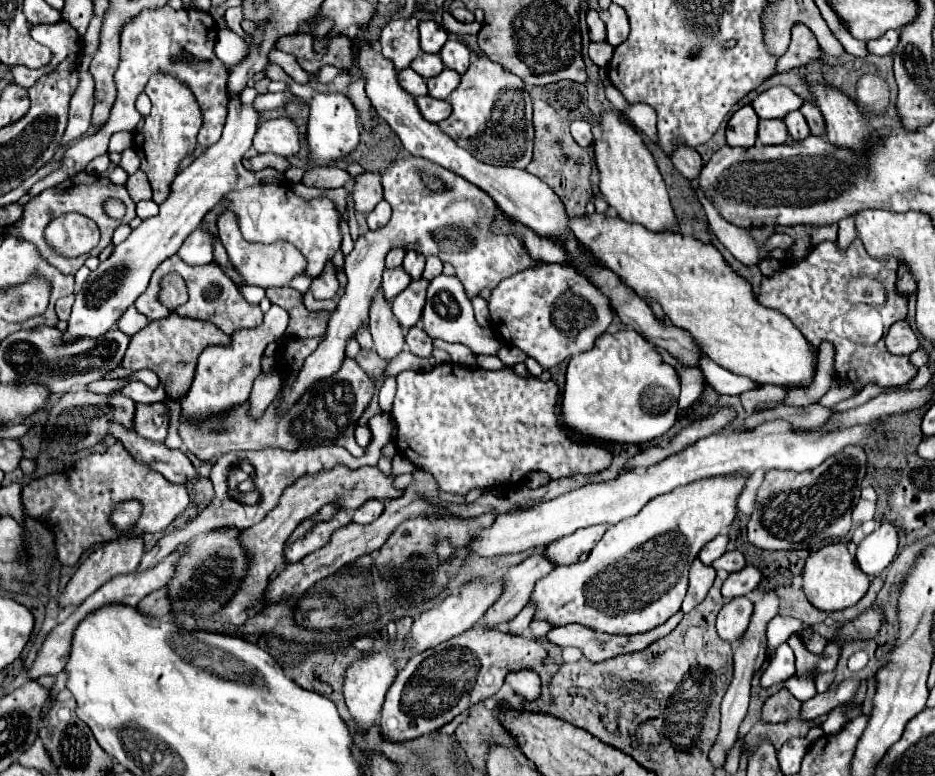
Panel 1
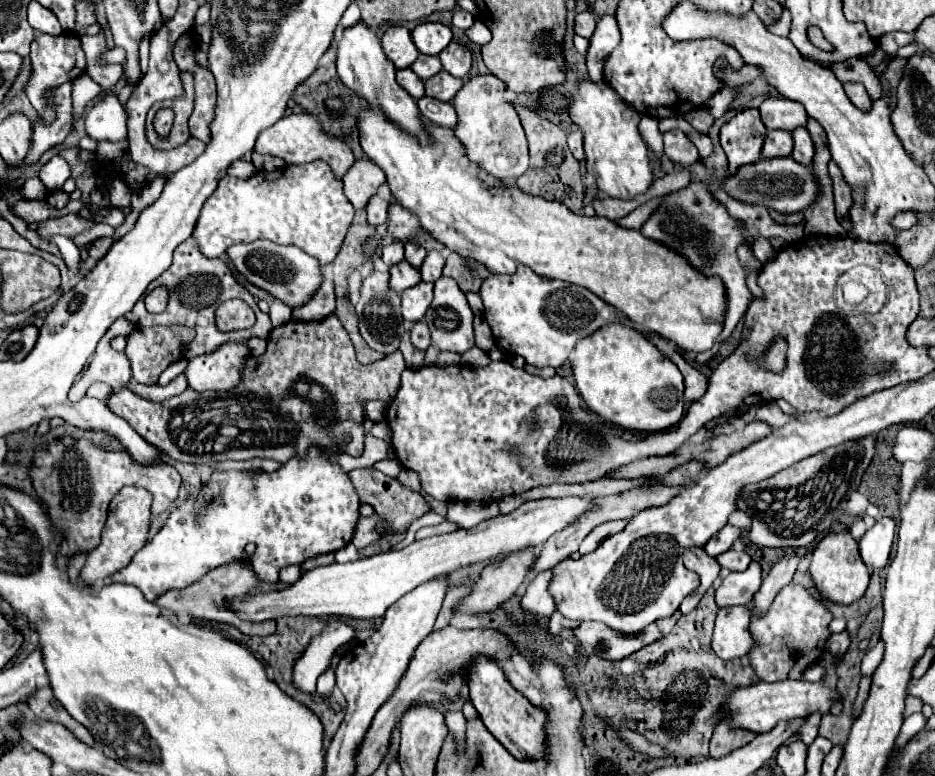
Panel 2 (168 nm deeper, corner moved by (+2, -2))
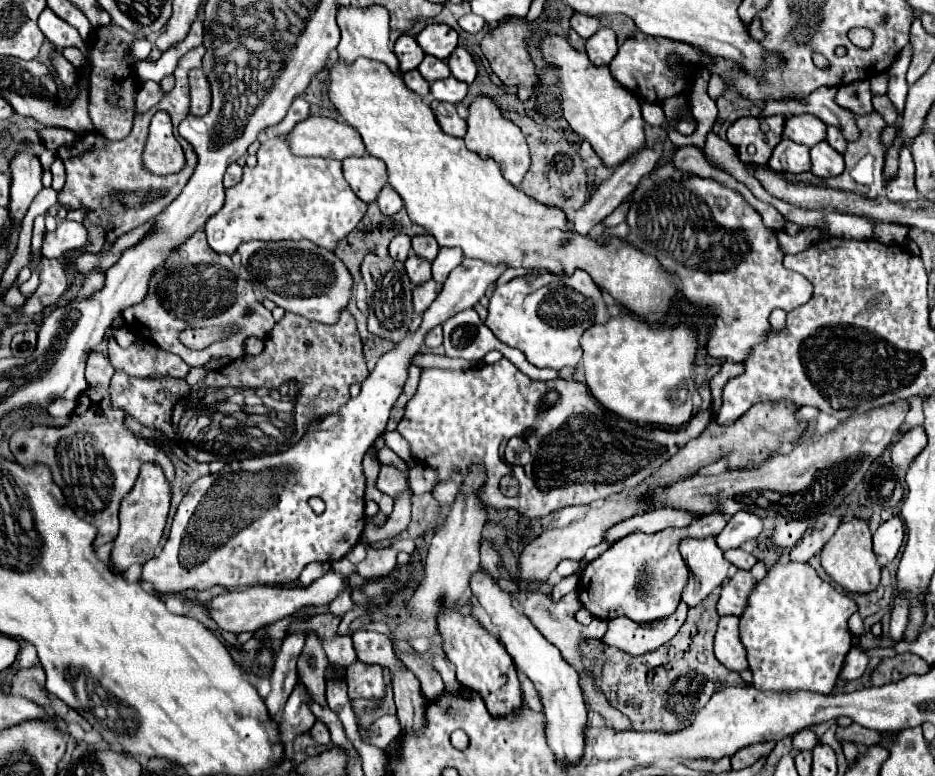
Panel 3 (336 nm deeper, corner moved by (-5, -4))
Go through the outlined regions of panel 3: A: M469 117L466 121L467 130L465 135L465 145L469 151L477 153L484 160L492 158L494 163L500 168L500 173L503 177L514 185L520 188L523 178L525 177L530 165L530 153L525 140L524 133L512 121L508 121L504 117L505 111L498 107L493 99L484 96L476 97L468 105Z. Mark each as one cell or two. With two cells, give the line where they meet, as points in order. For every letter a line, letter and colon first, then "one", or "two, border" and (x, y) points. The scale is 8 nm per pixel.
A: one

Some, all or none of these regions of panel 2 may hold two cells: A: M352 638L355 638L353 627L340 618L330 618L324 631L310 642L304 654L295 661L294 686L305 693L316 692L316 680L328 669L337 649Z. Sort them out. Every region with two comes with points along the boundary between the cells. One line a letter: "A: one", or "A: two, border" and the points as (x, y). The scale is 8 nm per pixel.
A: one

